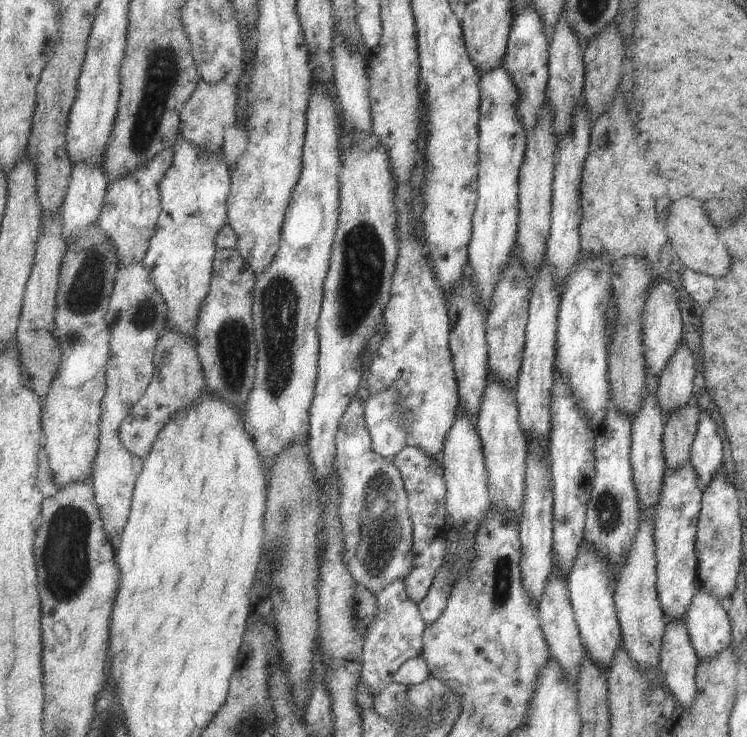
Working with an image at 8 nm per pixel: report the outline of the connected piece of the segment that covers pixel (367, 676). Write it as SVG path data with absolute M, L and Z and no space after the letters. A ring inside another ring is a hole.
M397 578L394 583L385 586L381 592L372 592L377 606L377 614L371 620L369 630L364 633L364 664L362 680L373 692L385 692L393 681L393 676L410 659L418 658L424 652L424 635L428 625L421 616L420 606L408 596L405 578Z

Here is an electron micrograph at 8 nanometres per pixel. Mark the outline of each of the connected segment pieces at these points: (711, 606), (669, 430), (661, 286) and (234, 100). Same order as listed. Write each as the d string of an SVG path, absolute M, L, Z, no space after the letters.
M697 585L696 595L682 618L686 621L692 649L699 658L698 666L700 660L709 659L729 647L731 630L728 614L720 600L709 594L707 588Z
M696 402L687 404L665 418L663 424L663 456L665 468L679 470L691 458L691 446L699 423Z
M658 274L657 284L647 294L643 314L645 360L652 378L657 378L668 364L668 360L675 354L681 338L681 314L677 309L675 289L667 280L667 275Z
M201 79L196 91L191 94L185 108L181 110L181 139L213 155L223 152L226 131L238 122L237 104L239 104L237 87L227 84L225 79L218 83L208 83Z

